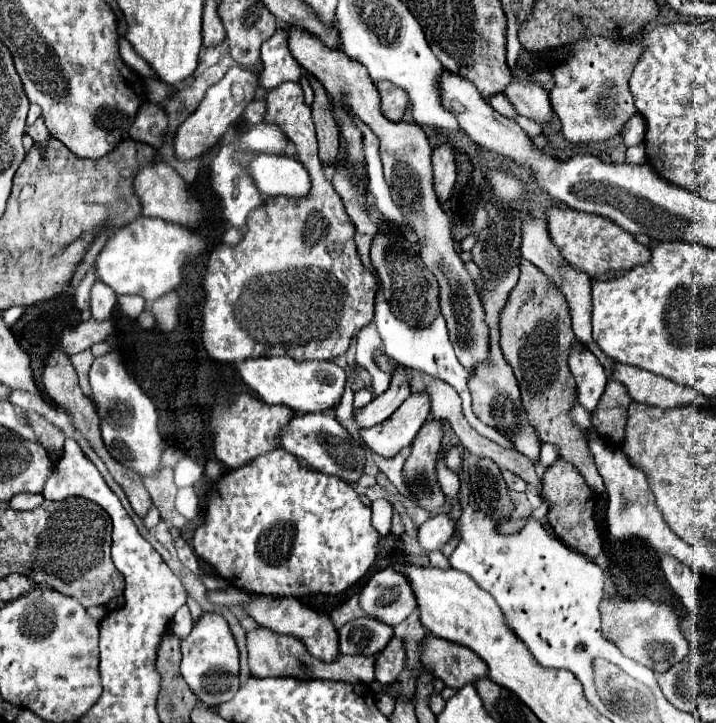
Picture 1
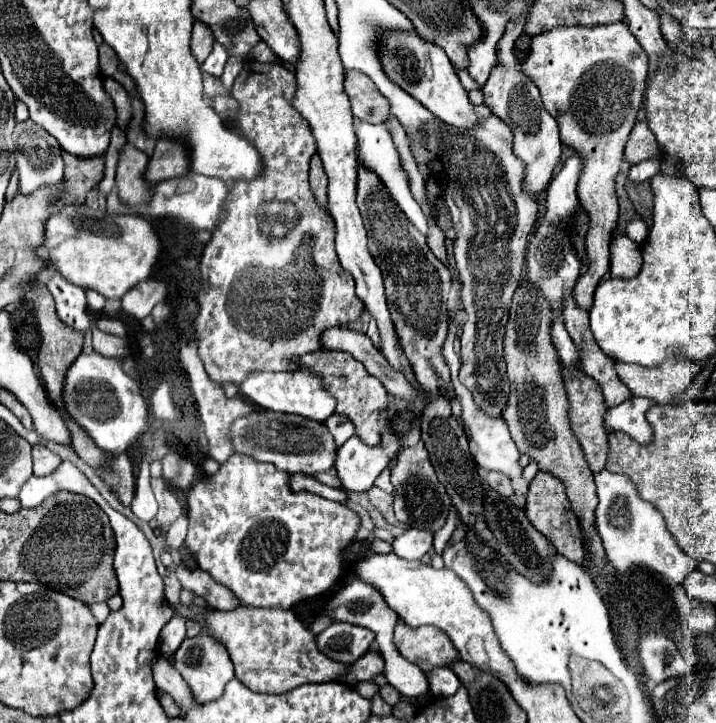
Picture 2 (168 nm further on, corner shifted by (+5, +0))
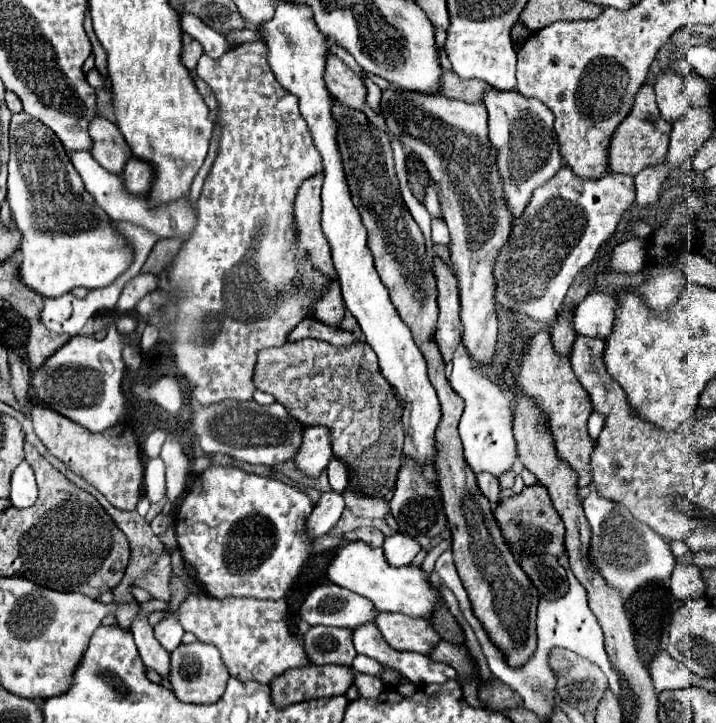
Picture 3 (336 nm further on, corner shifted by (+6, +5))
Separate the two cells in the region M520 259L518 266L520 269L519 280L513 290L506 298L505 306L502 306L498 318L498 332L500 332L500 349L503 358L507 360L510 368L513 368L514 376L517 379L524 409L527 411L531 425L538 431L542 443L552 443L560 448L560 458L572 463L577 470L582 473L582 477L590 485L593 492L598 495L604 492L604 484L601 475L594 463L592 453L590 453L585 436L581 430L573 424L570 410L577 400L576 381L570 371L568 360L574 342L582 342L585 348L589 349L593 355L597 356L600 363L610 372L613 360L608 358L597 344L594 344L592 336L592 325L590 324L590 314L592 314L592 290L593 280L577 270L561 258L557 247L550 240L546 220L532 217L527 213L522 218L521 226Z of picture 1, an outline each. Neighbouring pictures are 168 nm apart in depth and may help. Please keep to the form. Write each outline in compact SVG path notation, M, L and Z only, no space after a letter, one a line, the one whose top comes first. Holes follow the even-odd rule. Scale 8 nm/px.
M527 213L522 218L521 226L521 243L520 243L520 256L531 262L532 265L541 269L542 273L545 273L547 277L551 278L551 281L557 285L558 289L565 297L565 300L569 304L569 312L571 314L572 329L577 336L578 342L582 342L585 348L589 349L593 355L597 356L600 363L606 369L606 372L610 372L610 366L613 360L608 358L600 349L597 344L594 344L592 336L592 325L590 324L590 314L592 314L592 296L590 296L590 290L592 290L593 280L577 270L573 270L573 267L561 258L557 247L550 240L549 232L546 225L546 220L532 217L530 213Z
M520 256L518 260L520 269L519 280L506 298L505 306L502 306L498 318L498 332L500 332L500 349L503 358L507 360L510 368L513 368L517 379L524 409L527 411L531 425L538 431L542 443L552 443L560 448L560 458L572 463L582 473L582 477L590 485L593 492L598 495L604 492L604 484L601 475L594 463L585 436L581 430L573 424L570 410L577 400L576 381L570 371L568 360L574 342L578 342L572 329L569 304L558 289L557 285L547 277L541 269L532 265L527 259Z

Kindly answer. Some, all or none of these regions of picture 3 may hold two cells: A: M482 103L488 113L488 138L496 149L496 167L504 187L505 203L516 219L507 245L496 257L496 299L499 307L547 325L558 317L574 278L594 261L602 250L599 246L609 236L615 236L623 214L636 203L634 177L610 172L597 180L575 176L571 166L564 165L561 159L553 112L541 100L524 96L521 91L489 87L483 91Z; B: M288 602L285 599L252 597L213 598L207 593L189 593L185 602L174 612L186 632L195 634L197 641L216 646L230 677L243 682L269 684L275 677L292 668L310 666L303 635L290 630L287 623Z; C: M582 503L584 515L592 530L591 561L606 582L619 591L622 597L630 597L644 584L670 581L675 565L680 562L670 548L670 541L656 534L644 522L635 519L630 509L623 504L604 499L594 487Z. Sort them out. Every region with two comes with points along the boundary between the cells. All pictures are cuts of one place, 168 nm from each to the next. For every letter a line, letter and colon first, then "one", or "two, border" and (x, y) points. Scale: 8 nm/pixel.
A: two, border (563, 164), (531, 194), (522, 213), (515, 218)
B: one
C: one

